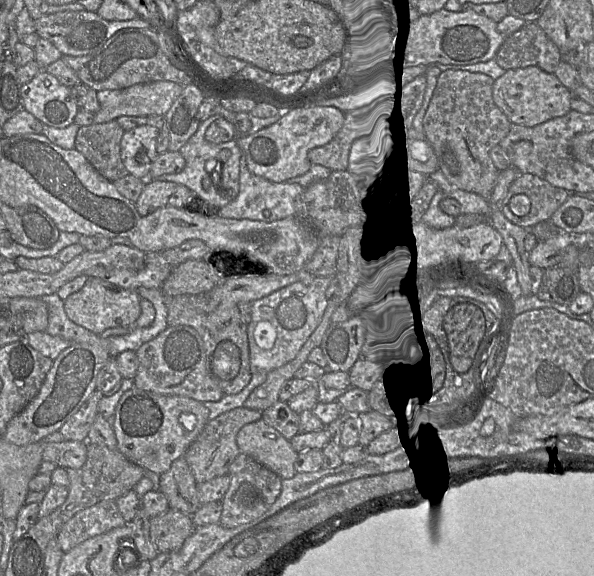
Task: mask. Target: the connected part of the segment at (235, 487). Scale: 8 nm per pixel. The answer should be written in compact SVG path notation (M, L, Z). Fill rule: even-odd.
M244 453L237 456L228 474L230 485L221 500L222 513L219 522L226 528L234 528L260 517L275 502L281 492L282 478Z

